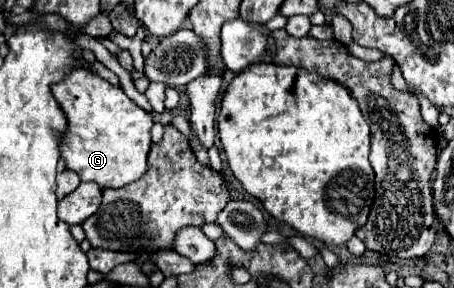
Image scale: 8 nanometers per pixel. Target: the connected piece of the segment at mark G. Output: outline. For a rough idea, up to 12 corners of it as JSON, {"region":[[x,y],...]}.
{"region":[[71,68],[51,86],[59,154],[83,182],[147,170],[153,118],[119,86]]}

